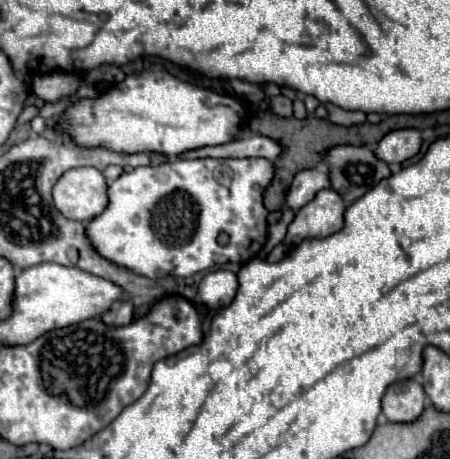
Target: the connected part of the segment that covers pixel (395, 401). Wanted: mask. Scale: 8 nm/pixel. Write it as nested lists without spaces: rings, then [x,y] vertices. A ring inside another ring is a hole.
[[[414,379],[398,381],[390,385],[382,399],[382,413],[388,421],[416,421],[426,407],[426,393]],[[406,389],[406,391],[394,391]]]

